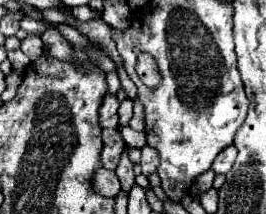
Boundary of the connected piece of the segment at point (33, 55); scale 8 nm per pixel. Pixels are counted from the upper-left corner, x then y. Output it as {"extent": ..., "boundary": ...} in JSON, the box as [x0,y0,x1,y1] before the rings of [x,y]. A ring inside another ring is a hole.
{"extent":[21,35,44,60],"boundary":[[[28,35],[21,41],[21,50],[29,56],[29,60],[37,60],[44,53],[44,44],[40,37],[36,35]]]}

